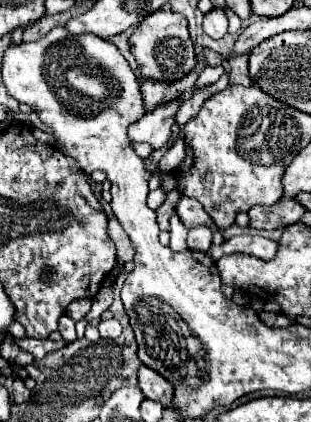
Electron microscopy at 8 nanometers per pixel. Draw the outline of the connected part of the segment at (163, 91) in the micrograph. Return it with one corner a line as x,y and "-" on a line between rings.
197,53
197,67
191,71
191,75
185,75
185,79
179,79
177,83
159,83
155,79
147,79
141,87
143,91
143,99
145,99
145,109
151,111
153,107
165,103
165,101
173,101
177,99
183,91
191,89
199,77
199,73
207,67
205,55

